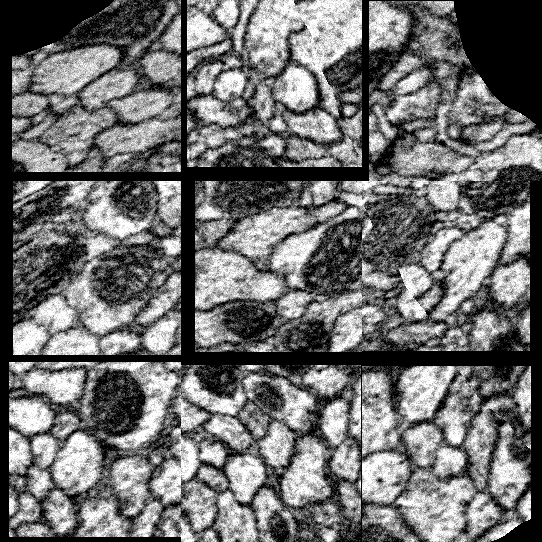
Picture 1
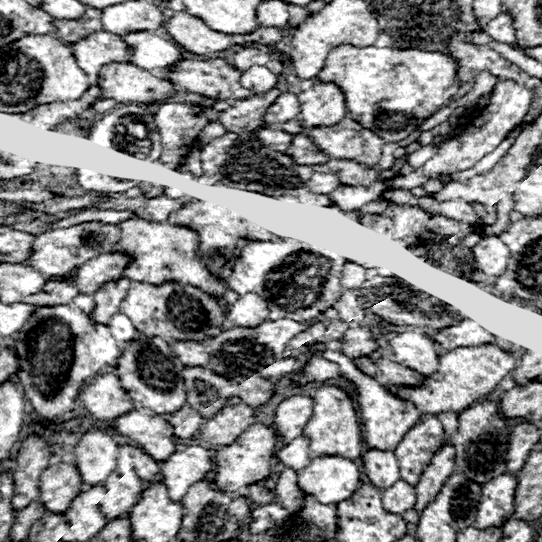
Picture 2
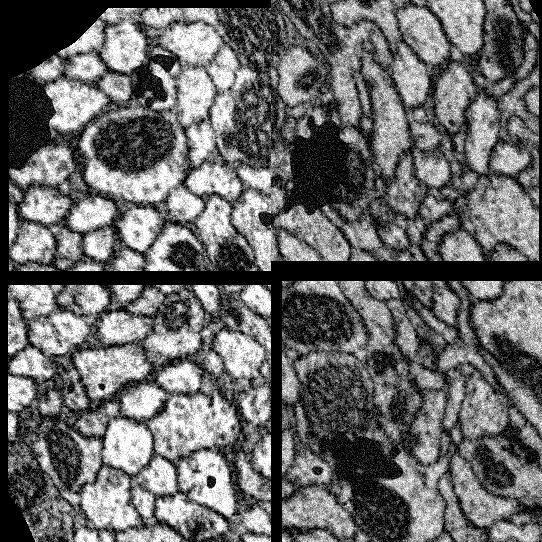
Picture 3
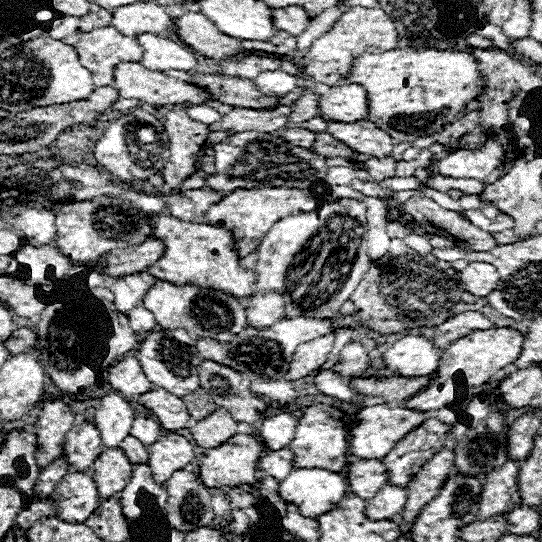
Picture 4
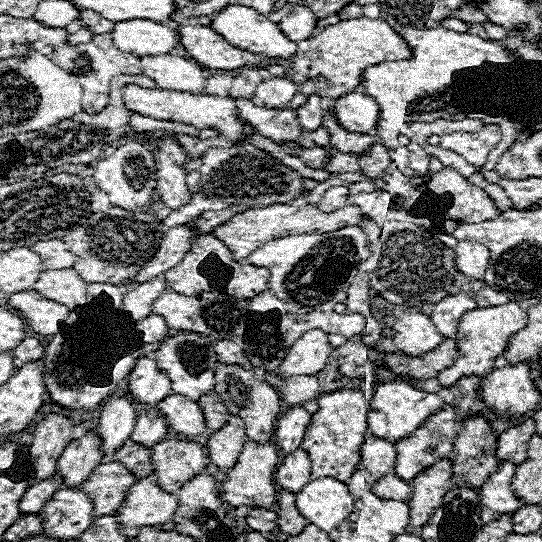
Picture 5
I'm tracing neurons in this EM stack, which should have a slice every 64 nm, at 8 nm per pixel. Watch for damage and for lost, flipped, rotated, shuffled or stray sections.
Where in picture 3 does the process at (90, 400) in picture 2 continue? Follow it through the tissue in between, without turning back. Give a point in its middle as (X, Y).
(139, 228)

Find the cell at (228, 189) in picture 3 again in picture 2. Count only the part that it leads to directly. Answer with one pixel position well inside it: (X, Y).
(108, 301)

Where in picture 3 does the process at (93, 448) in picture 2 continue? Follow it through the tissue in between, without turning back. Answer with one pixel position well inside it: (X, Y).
(95, 212)

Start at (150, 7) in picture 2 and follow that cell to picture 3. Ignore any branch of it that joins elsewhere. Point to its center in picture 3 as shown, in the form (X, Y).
(418, 26)

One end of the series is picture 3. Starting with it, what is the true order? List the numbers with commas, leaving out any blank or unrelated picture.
3, 5, 1, 4, 2

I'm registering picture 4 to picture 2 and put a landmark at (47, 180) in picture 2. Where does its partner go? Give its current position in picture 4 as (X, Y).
(64, 154)

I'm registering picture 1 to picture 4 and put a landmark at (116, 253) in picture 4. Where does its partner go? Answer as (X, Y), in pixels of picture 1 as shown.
(132, 310)

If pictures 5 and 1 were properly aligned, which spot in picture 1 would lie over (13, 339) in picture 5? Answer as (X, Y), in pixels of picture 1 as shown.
(45, 415)

